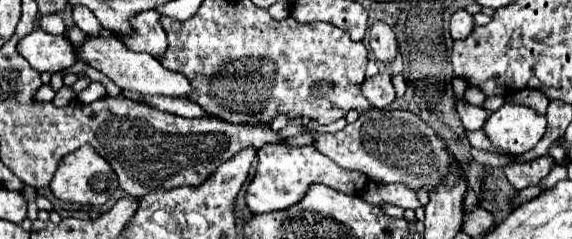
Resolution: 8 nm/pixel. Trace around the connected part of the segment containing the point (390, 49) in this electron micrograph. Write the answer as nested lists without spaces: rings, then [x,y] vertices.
[[[376,22],[376,24],[372,24],[372,28],[370,28],[370,32],[368,32],[368,36],[370,36],[370,48],[372,48],[372,52],[374,52],[374,56],[380,60],[380,62],[390,62],[390,60],[394,60],[394,56],[396,56],[396,36],[394,36],[394,30],[388,26],[388,24],[384,24],[384,22]]]

